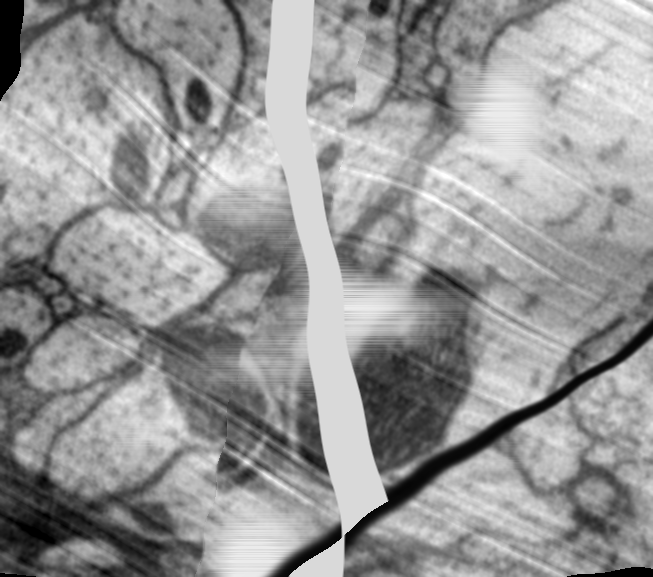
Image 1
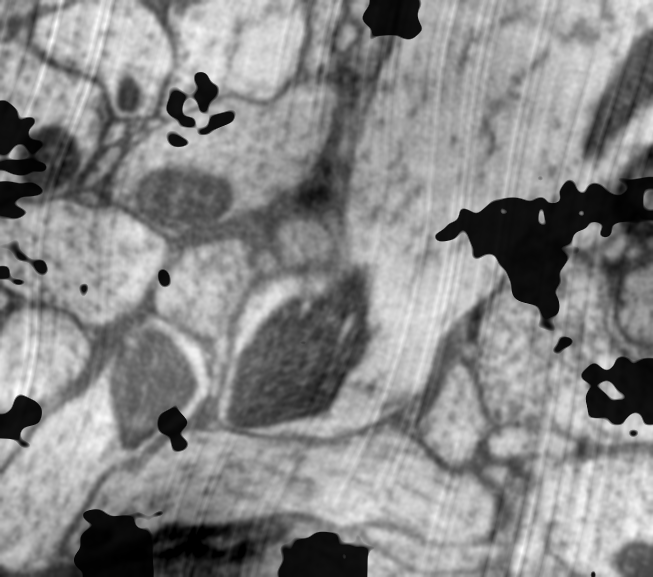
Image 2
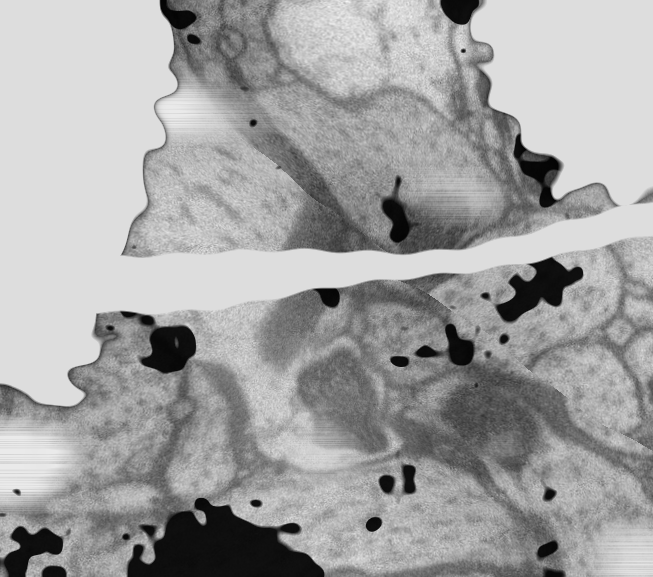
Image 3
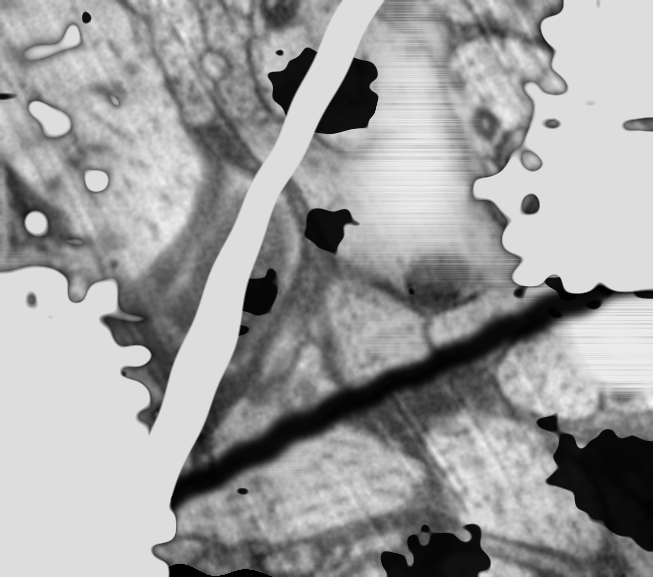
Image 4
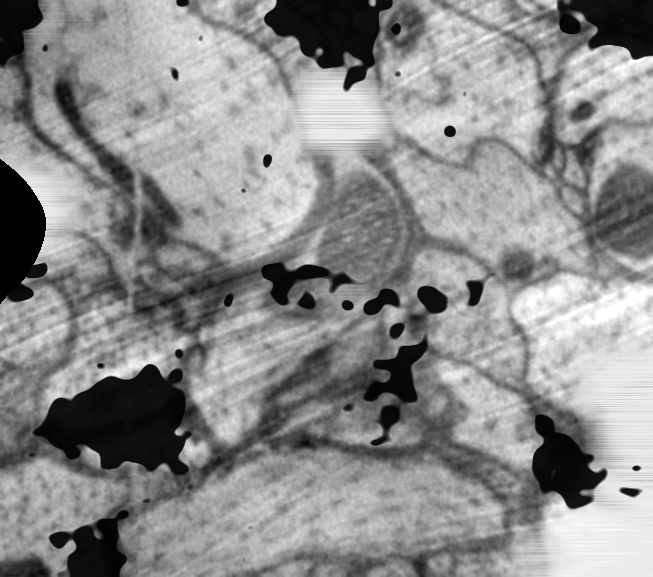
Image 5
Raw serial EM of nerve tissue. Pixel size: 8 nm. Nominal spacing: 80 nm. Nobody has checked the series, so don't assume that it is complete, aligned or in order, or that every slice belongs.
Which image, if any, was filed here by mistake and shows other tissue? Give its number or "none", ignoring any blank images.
none

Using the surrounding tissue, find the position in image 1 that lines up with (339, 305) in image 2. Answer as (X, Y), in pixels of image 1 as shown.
(435, 327)

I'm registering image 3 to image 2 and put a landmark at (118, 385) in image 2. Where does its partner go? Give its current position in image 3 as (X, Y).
(529, 421)

